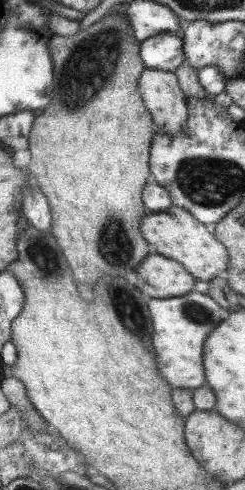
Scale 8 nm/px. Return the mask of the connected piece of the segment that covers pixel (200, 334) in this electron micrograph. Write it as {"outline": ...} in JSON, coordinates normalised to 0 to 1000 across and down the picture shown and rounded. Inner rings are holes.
{"outline":[[[784,596],[739,606],[690,610],[608,610],[604,629],[624,655],[624,712],[641,716],[637,741],[653,745],[653,765],[706,786],[706,792],[747,790],[796,798],[837,786],[829,761],[837,692],[910,651],[935,649],[935,635],[898,624],[898,616],[849,600]]]}

